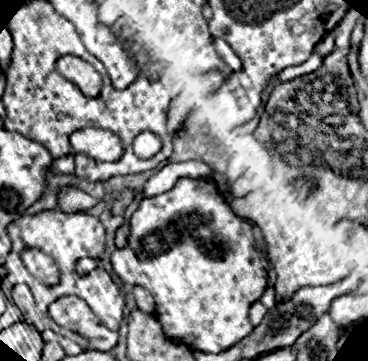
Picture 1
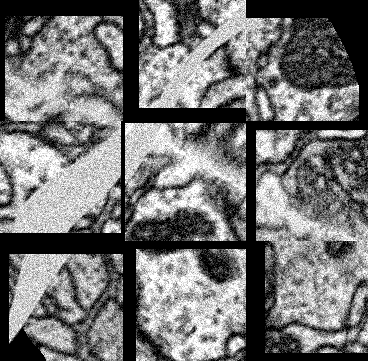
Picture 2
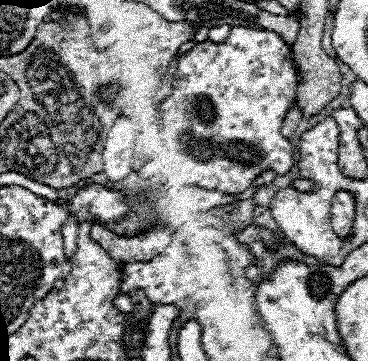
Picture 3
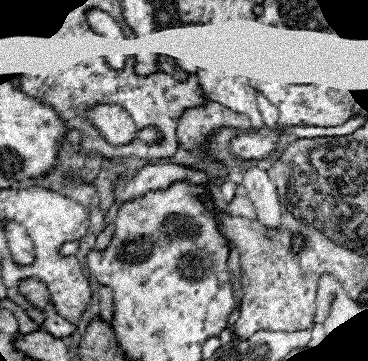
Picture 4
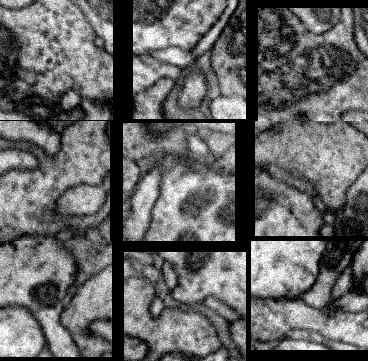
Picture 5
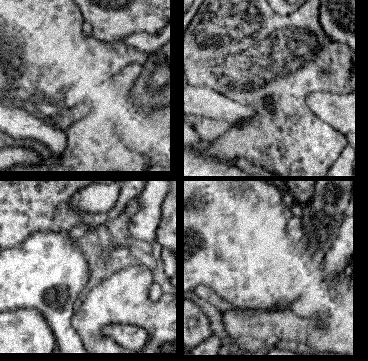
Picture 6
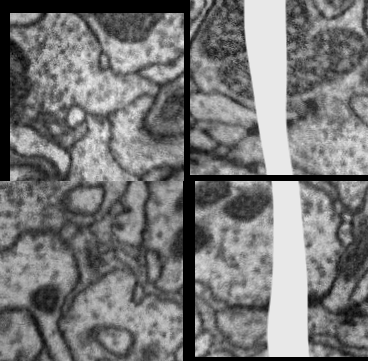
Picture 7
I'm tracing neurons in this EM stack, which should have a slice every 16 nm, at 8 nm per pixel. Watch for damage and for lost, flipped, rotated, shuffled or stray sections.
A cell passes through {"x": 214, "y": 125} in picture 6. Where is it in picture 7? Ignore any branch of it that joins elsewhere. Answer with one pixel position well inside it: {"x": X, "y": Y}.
{"x": 226, "y": 135}

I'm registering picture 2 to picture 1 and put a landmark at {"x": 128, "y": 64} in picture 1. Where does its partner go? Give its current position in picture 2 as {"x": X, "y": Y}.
{"x": 176, "y": 26}

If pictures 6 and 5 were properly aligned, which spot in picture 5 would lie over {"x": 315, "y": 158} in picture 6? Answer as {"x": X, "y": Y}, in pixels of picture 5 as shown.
{"x": 345, "y": 164}

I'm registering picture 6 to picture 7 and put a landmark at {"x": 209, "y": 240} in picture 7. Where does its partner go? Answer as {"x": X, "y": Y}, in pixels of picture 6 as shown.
{"x": 205, "y": 243}

